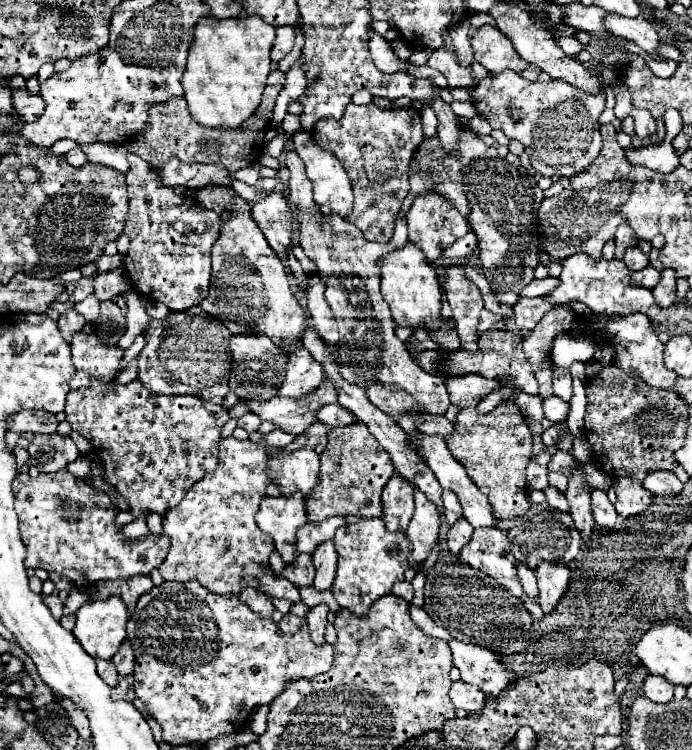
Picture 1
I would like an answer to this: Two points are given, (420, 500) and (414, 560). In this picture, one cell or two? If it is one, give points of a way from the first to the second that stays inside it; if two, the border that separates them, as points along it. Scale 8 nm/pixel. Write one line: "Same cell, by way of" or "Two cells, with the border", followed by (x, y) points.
Same cell, by way of (420, 509), (424, 547)

